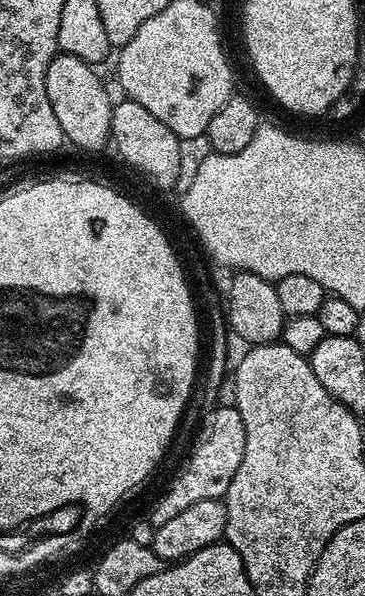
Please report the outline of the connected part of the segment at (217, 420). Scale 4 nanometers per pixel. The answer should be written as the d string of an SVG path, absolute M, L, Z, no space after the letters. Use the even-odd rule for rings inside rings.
M214 405L214 410L201 422L201 431L193 442L193 451L185 462L185 467L173 478L173 483L161 494L161 499L147 514L154 527L167 524L174 516L179 516L183 508L191 508L198 500L224 499L235 472L239 472L239 463L243 461L243 452L247 444L247 432L243 428L243 416L239 416L236 406Z

